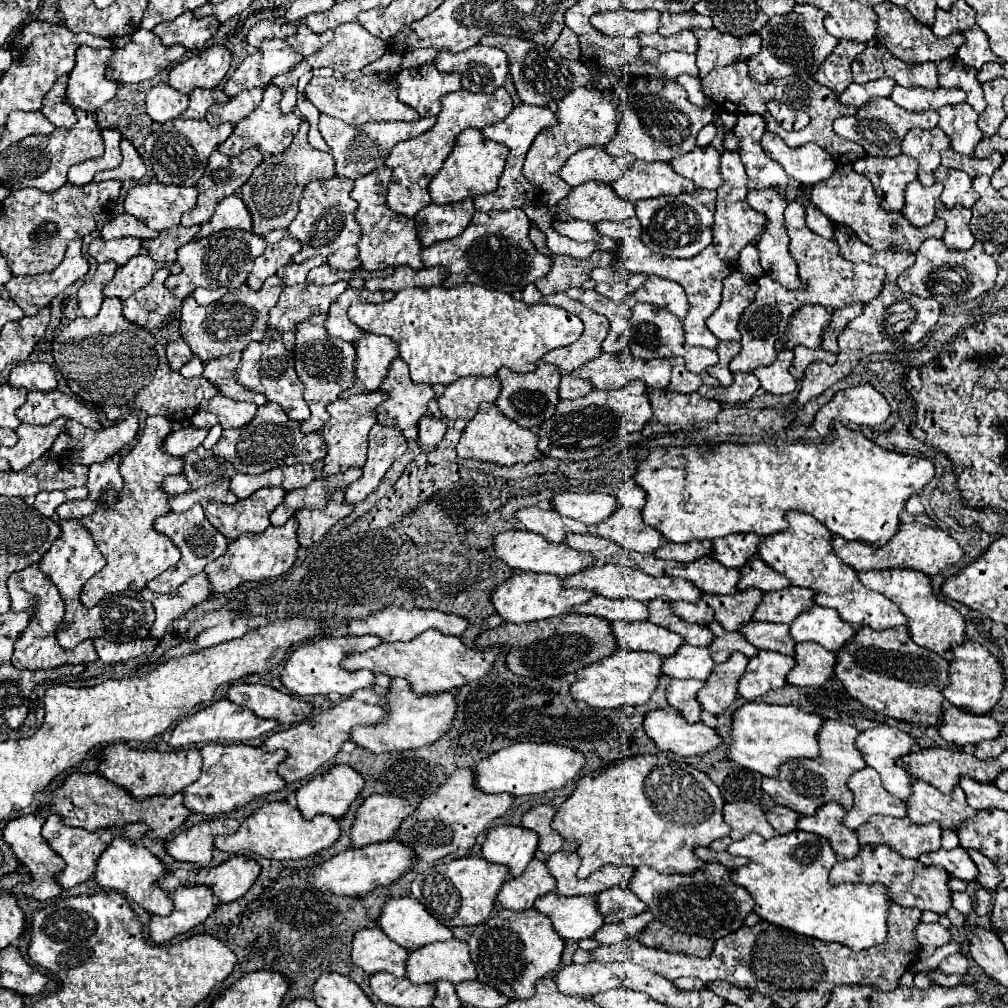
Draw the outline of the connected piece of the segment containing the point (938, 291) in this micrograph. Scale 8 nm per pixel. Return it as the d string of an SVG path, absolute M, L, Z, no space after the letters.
M928 238L922 242L916 252L916 262L906 268L906 272L898 278L898 286L902 292L912 292L916 296L932 296L942 306L960 304L978 298L982 292L990 290L996 280L996 260L986 254L980 242L974 242L970 250L952 250L940 238Z

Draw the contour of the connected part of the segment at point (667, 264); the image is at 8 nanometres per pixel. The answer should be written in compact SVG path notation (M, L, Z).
M724 152L720 158L720 174L724 178L718 198L716 198L716 214L714 214L714 226L712 226L712 244L704 248L700 254L688 260L676 260L676 258L666 258L660 254L650 252L640 238L628 238L624 240L620 248L620 260L630 272L644 272L644 274L656 274L660 278L668 278L678 282L690 300L690 310L684 318L684 332L686 332L686 344L692 346L704 346L704 348L716 348L718 338L706 328L706 318L720 306L720 292L722 292L722 280L730 276L732 272L738 270L738 256L740 250L746 244L752 244L758 234L764 230L764 216L760 212L752 212L750 204L746 202L748 194L748 176L744 172L744 164L740 156L734 152Z

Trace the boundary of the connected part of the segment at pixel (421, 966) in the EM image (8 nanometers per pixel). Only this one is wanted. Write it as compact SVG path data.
M450 938L446 942L432 942L412 950L406 960L406 976L416 984L432 984L436 980L458 984L460 980L474 980L476 972L468 944Z

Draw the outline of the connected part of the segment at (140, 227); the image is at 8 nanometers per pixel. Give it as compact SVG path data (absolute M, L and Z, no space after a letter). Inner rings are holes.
M120 214L114 220L110 220L104 228L102 228L102 238L104 240L114 240L114 238L124 238L124 236L134 236L140 240L146 238L156 238L158 232L150 230L142 220L138 220L132 214Z

